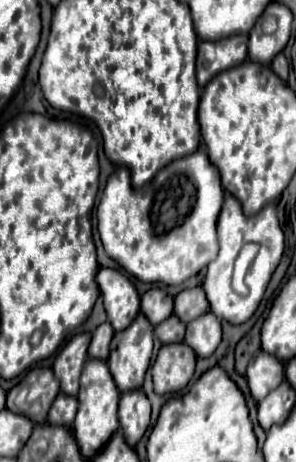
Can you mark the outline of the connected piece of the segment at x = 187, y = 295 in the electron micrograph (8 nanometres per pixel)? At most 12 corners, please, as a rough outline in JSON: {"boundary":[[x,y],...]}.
{"boundary":[[200,286],[174,298],[174,314],[184,324],[210,308]]}

